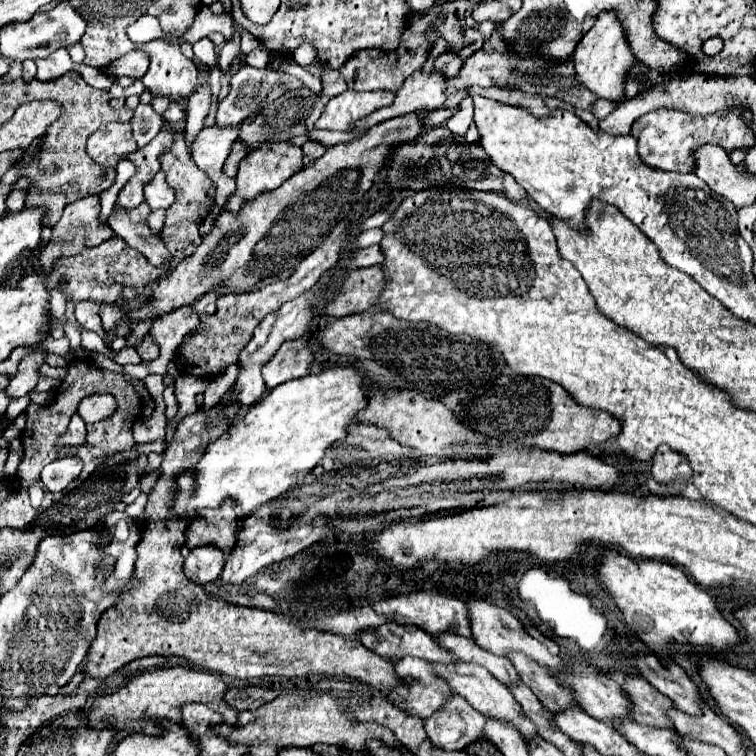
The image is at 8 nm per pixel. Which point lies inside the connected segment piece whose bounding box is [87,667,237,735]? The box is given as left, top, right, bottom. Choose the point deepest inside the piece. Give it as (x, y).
(159, 694)

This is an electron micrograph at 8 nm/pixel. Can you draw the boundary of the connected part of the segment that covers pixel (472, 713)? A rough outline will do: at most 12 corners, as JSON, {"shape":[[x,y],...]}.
{"shape":[[453,695],[425,721],[431,743],[461,751],[487,739],[487,717]]}

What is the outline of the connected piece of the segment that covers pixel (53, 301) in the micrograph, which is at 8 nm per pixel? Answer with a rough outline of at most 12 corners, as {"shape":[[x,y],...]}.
{"shape":[[48,289],[50,313],[65,325],[66,299],[62,291]]}

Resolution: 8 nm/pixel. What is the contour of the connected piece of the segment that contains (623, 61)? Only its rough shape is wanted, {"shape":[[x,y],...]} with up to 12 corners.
{"shape":[[603,11],[573,53],[597,97],[625,99],[635,63],[617,11]]}

